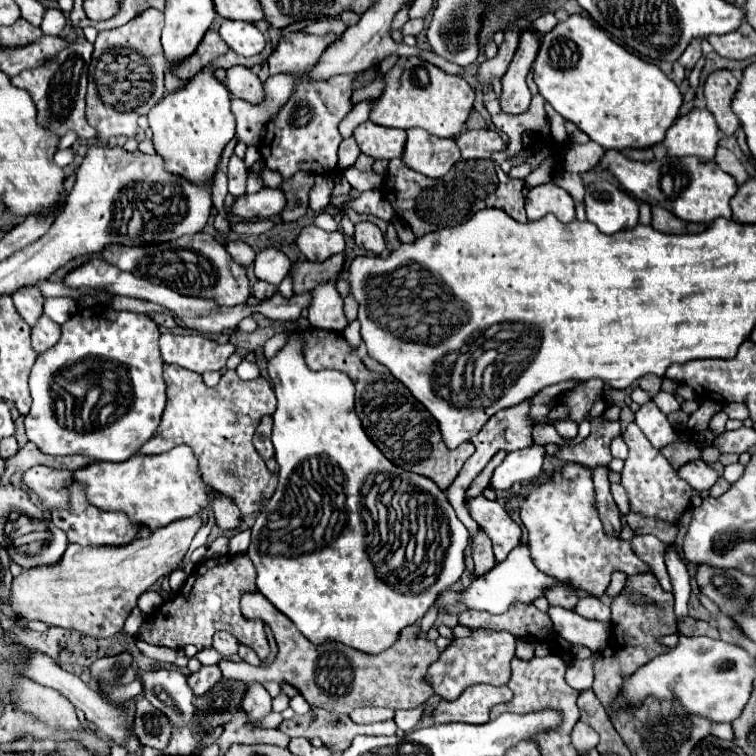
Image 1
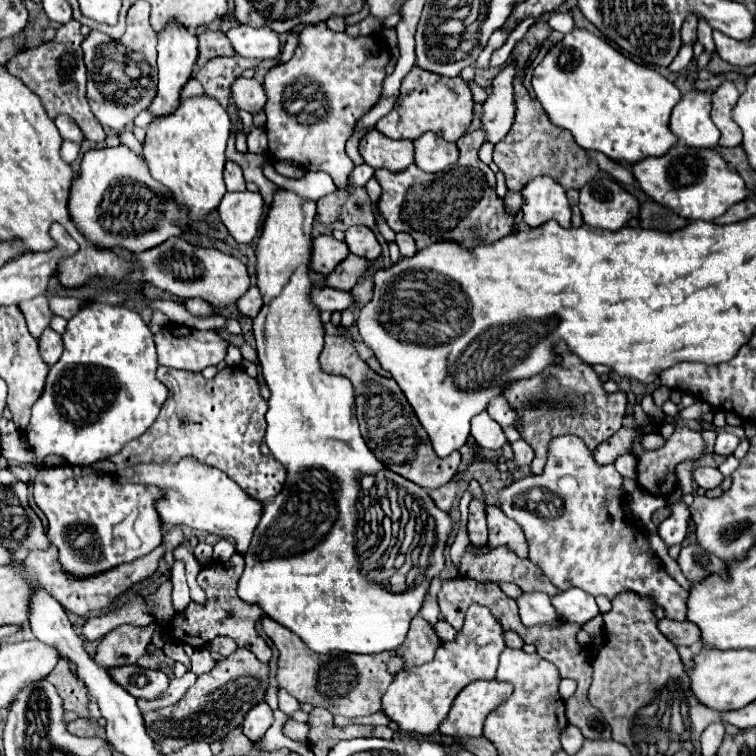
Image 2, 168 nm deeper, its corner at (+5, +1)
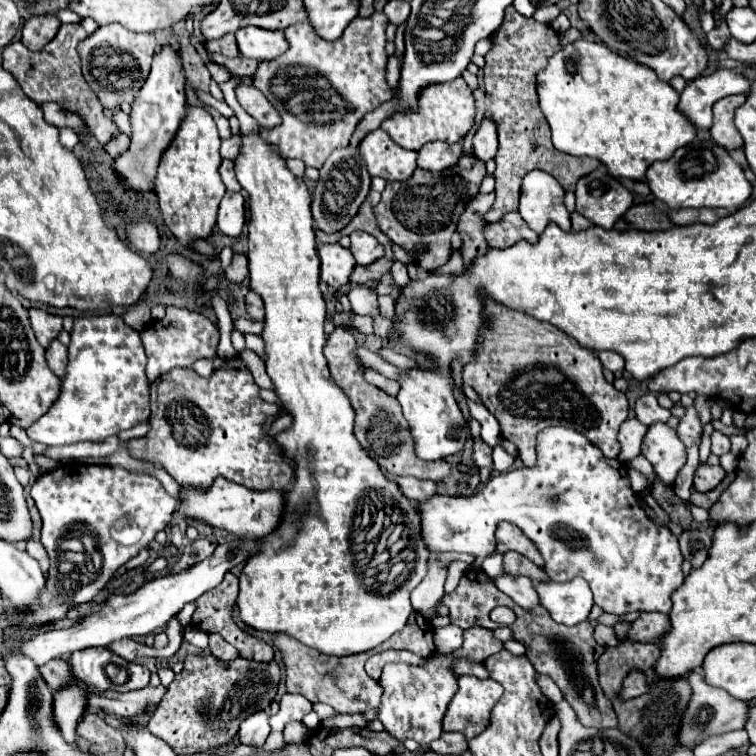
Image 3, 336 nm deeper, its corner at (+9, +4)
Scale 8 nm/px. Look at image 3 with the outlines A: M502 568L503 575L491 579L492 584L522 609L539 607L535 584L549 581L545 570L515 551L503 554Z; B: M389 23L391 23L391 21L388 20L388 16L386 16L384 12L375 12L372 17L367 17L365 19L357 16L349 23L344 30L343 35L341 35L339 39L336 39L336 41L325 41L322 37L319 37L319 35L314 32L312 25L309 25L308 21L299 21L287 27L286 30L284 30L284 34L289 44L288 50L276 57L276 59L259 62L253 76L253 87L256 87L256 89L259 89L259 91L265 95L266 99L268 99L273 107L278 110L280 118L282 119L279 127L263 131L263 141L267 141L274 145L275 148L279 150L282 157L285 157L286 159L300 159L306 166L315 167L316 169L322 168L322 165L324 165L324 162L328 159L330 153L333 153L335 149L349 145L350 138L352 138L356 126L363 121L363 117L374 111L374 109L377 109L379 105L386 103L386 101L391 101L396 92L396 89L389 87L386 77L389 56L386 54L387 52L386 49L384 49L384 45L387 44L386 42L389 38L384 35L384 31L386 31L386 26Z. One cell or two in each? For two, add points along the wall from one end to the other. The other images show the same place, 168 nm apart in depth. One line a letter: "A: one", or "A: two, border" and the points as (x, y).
A: two, border (503, 573), (522, 574), (527, 576), (534, 584)
B: one

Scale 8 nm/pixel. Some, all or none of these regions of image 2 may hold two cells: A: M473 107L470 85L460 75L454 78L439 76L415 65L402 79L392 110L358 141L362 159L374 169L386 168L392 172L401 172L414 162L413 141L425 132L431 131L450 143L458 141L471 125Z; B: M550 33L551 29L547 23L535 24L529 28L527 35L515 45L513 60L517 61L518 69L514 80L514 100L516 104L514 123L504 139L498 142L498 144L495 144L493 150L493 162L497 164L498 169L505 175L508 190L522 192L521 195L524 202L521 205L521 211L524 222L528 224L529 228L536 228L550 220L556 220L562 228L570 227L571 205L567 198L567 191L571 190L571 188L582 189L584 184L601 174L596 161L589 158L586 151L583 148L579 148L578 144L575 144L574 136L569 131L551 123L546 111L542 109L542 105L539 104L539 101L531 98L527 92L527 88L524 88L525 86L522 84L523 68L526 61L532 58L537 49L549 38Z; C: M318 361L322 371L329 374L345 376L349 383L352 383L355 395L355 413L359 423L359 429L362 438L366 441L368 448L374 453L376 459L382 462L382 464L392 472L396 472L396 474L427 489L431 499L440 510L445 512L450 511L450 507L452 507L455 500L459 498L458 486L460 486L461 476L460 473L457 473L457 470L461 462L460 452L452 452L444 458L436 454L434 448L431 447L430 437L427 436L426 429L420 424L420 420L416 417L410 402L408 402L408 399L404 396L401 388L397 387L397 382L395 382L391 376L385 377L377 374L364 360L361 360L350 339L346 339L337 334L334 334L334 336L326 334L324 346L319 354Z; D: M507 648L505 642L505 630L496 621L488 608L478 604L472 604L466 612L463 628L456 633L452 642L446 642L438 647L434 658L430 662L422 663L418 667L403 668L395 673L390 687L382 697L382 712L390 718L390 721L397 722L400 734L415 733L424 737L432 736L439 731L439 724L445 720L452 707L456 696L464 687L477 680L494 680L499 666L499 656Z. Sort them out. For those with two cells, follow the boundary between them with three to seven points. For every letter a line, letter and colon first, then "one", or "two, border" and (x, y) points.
A: two, border (375, 126), (380, 132), (390, 138), (407, 138), (412, 141)
B: two, border (521, 190), (530, 180), (538, 175), (551, 177), (567, 190)
C: two, border (457, 473), (452, 479), (442, 485), (427, 490)
D: one

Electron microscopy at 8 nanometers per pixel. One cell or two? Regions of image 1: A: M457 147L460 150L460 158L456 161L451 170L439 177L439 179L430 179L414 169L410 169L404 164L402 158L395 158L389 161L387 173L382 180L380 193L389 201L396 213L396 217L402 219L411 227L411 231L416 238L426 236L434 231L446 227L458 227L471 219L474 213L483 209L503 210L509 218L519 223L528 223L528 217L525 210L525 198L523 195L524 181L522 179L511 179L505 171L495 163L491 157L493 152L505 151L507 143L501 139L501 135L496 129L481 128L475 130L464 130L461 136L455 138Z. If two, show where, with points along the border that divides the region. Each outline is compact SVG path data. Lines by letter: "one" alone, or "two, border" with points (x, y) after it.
A: one

